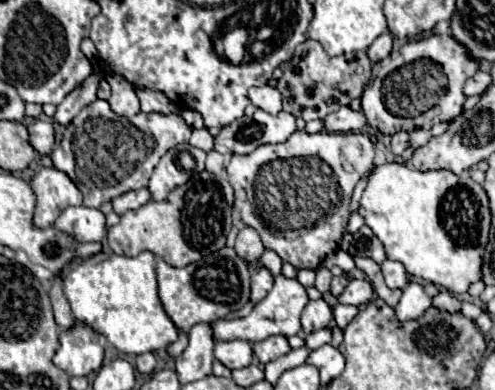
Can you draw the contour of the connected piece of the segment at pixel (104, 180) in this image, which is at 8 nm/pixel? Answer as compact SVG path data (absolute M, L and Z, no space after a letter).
M96 99L94 103L86 105L72 119L72 123L66 127L62 135L62 141L56 145L50 157L54 169L66 173L82 191L86 207L100 207L104 201L112 201L114 197L126 191L146 187L160 157L176 143L186 143L190 139L192 129L184 123L180 115L148 113L148 129L154 129L154 117L156 129L164 131L148 131L146 141L144 133L138 127L134 127L126 117L116 115L110 109L108 101L102 99Z

